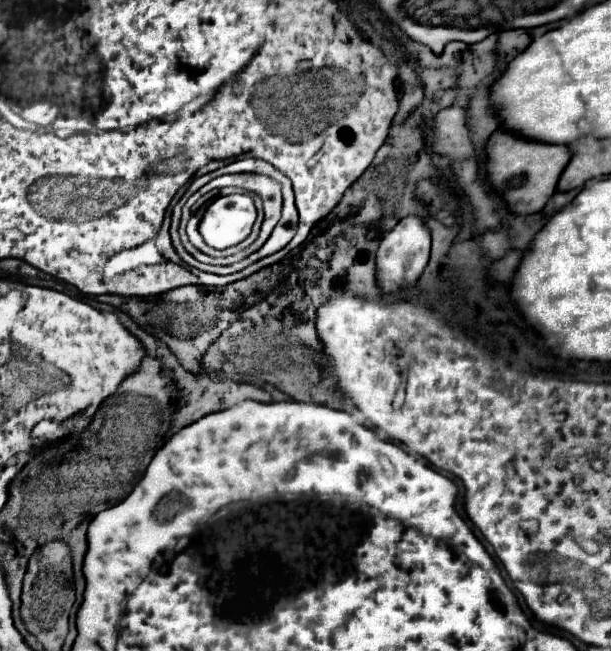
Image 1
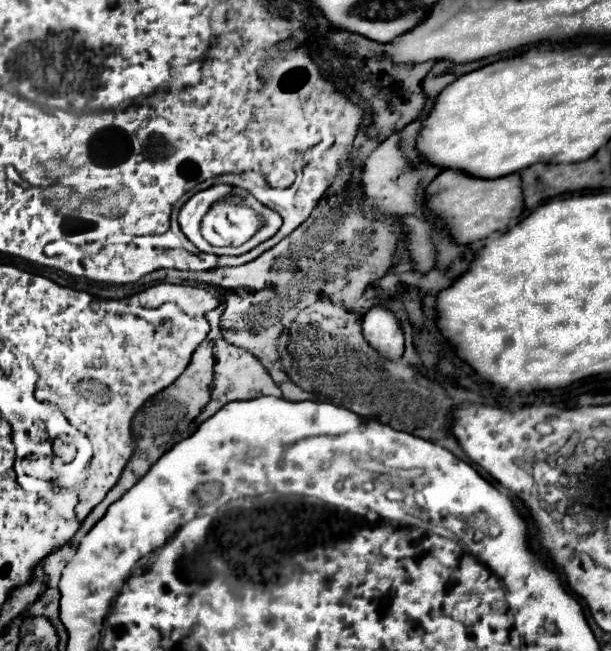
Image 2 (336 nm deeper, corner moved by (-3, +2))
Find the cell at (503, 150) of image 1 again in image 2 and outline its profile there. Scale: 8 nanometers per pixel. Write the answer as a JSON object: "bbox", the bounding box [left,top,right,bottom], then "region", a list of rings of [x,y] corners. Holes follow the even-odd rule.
{"bbox":[426,169,524,243],"region":[[[444,169],[426,189],[428,205],[448,223],[450,235],[456,243],[472,243],[486,239],[494,231],[502,231],[524,213],[524,193],[520,173],[504,175],[498,179],[478,179],[458,169]]]}

